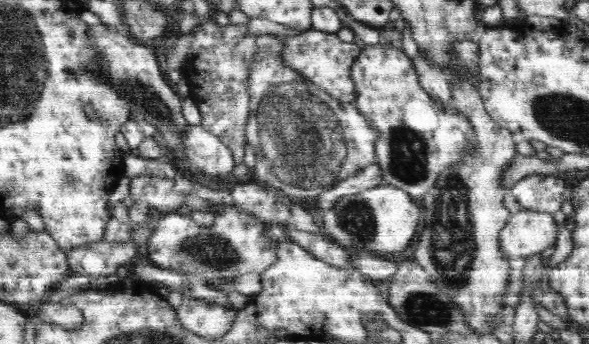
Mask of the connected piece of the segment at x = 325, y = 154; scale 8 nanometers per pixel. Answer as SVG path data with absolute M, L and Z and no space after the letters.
M259 35L254 65L250 70L249 117L247 117L246 139L254 149L255 175L261 185L279 189L295 200L309 202L317 199L327 187L337 185L353 173L363 171L369 163L376 163L374 145L377 136L354 103L339 103L314 83L299 76L299 73L285 66L281 60L279 37Z

